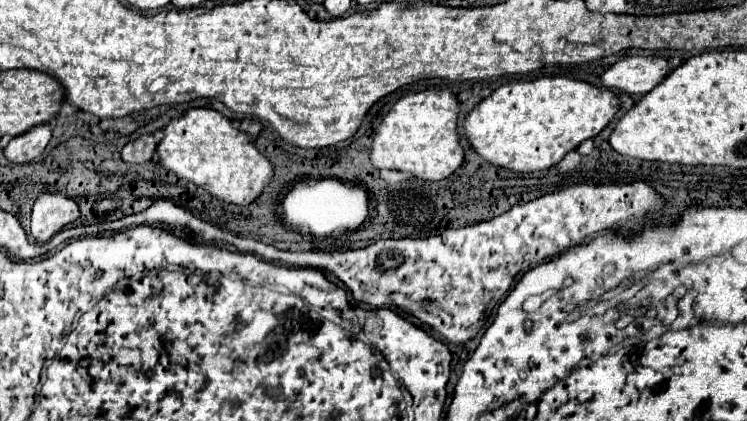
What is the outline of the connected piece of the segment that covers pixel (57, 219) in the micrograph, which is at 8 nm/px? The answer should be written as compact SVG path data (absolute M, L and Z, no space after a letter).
M42 194L32 208L32 236L38 242L48 242L64 226L78 220L78 204L64 194Z

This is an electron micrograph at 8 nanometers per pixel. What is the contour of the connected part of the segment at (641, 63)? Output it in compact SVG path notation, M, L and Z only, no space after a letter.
M626 56L602 74L602 86L642 98L654 86L658 86L670 74L670 70L672 66L666 58Z

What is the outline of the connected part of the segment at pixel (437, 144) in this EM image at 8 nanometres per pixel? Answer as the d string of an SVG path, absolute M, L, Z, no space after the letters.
M432 88L402 96L376 130L370 160L376 168L408 172L420 180L436 182L452 176L464 164L464 148L458 136L460 102L450 88Z

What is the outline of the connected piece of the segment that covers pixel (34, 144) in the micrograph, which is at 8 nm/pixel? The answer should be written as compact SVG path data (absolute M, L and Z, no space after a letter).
M48 124L38 126L36 130L28 130L28 134L22 134L20 138L12 138L8 142L8 146L4 148L4 156L14 164L28 164L44 152L50 136L52 130Z

